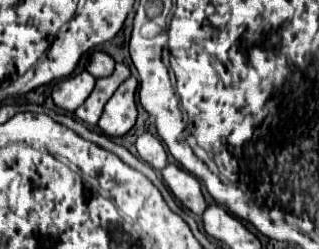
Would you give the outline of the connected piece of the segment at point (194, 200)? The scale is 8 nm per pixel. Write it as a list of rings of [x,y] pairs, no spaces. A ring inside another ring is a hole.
[[[169,163],[161,171],[161,175],[163,175],[163,181],[167,183],[167,187],[171,189],[171,193],[181,201],[181,205],[185,209],[189,209],[195,215],[201,215],[205,211],[207,205],[205,205],[205,199],[201,193],[201,185],[189,171],[185,171],[179,165]]]

